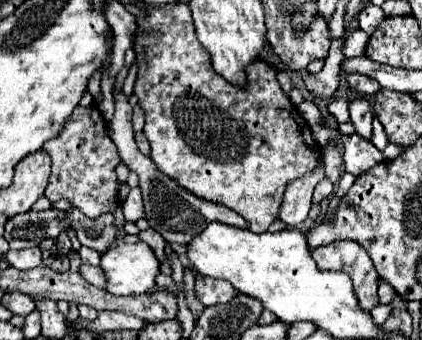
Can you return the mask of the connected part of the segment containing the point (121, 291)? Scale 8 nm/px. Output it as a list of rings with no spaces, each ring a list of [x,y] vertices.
[[[119,242],[101,256],[99,268],[105,272],[105,290],[113,296],[147,294],[155,288],[155,276],[159,274],[159,260],[155,252],[145,244]]]

